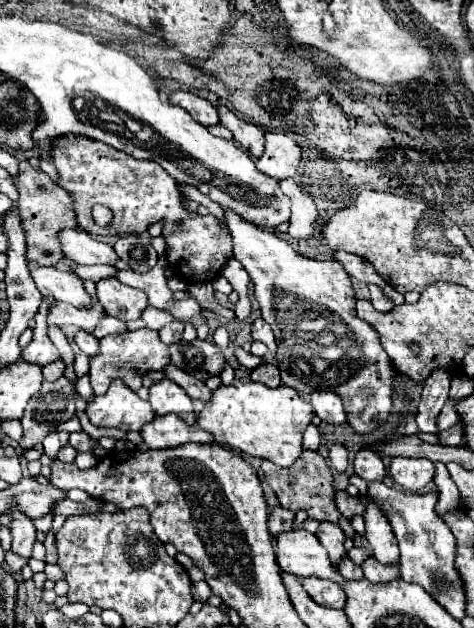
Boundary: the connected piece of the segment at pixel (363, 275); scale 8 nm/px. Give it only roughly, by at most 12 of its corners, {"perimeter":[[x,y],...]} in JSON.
{"perimeter":[[335,252],[334,258],[345,264],[351,278],[377,284],[399,306],[405,302],[399,294],[375,272],[367,260]]}

